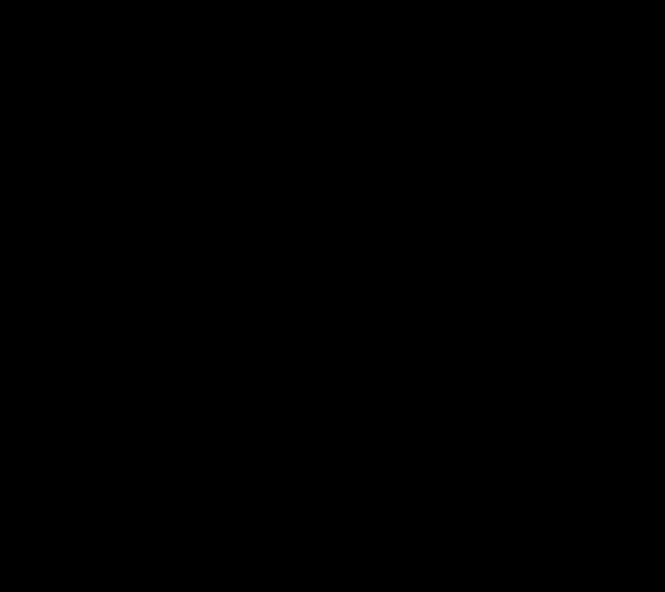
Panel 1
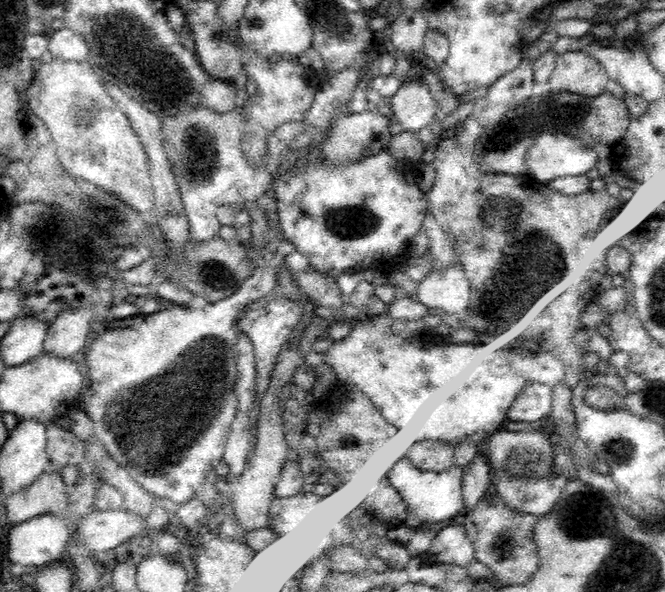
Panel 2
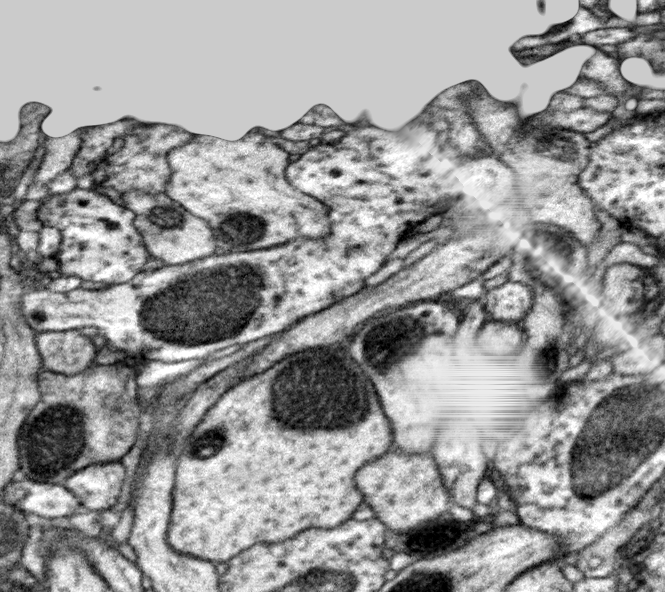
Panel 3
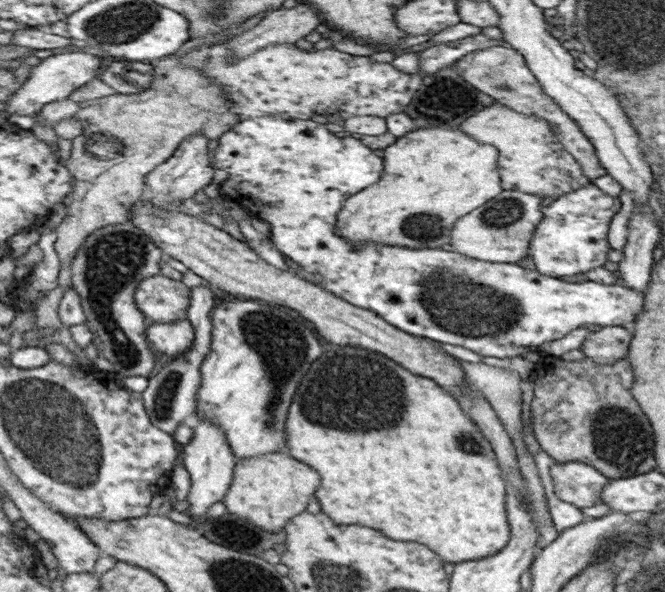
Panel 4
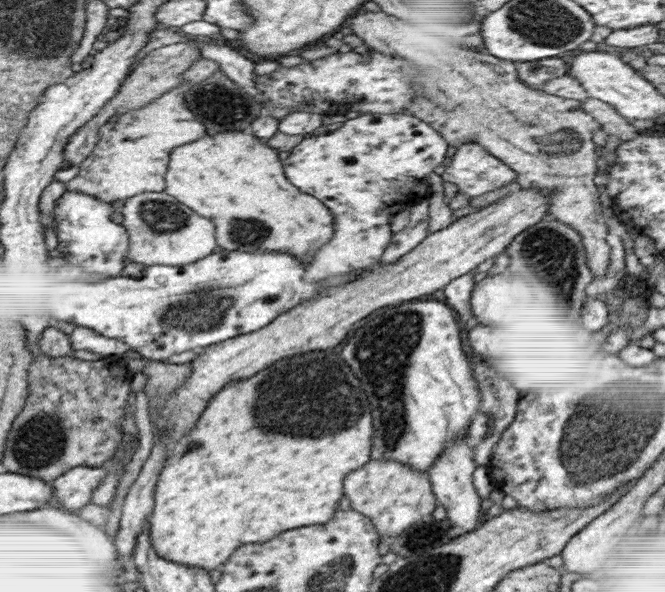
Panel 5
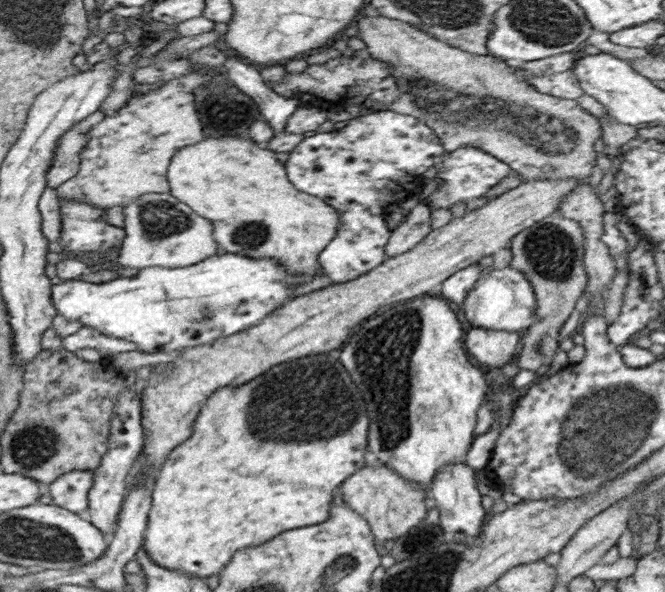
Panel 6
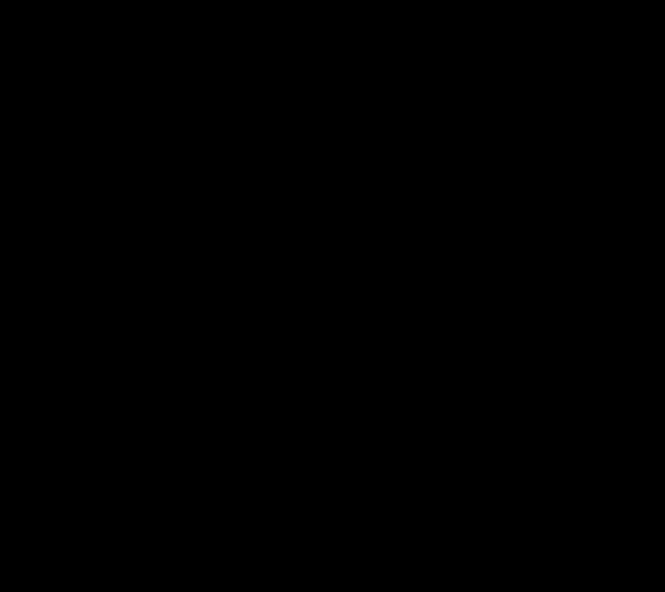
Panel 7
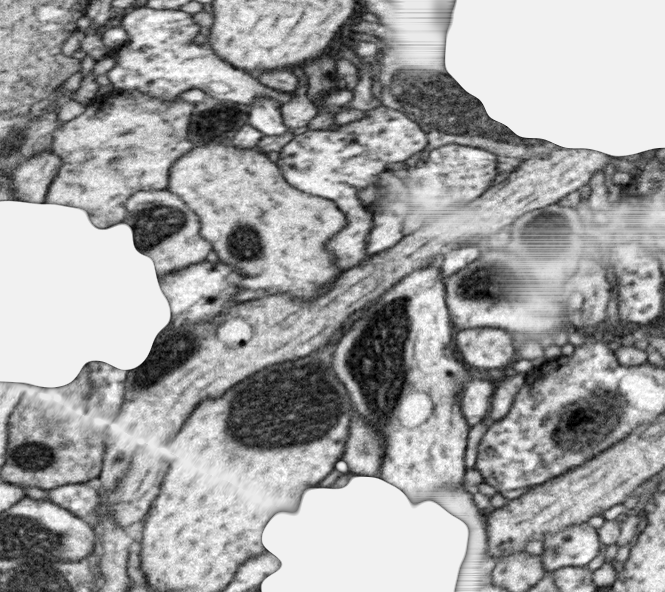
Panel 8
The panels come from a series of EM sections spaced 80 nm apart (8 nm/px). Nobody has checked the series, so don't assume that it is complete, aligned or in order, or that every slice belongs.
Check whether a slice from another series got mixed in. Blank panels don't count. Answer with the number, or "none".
2

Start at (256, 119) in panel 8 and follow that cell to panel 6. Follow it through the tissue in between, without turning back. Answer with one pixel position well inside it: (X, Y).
(276, 110)

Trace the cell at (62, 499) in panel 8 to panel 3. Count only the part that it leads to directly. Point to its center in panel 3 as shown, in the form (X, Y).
(98, 487)

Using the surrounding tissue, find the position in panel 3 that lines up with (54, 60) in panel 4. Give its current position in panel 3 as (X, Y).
(605, 55)

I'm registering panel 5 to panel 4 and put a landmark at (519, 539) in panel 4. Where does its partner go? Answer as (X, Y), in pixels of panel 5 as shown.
(145, 539)

